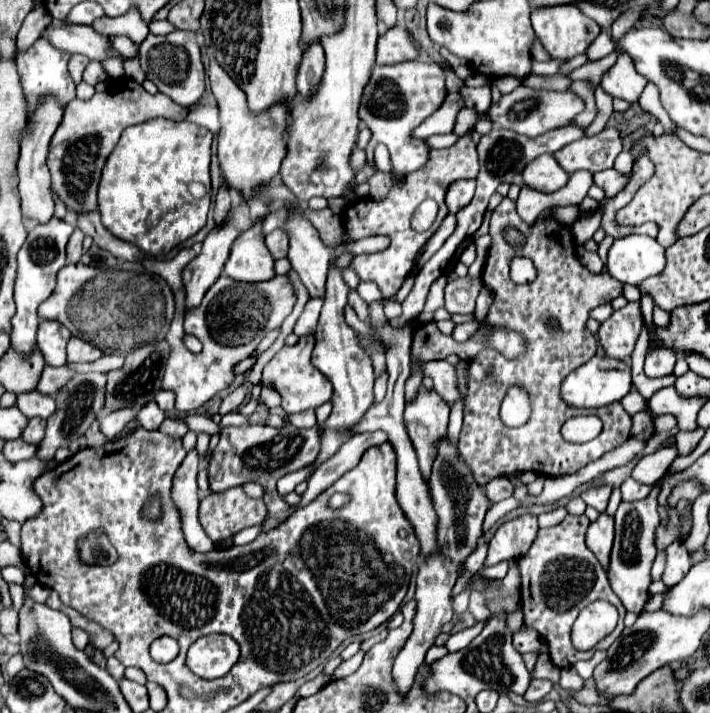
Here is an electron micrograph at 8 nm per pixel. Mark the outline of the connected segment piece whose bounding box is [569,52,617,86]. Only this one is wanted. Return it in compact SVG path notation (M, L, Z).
M611 52L609 56L605 56L605 58L597 60L597 62L587 62L587 64L583 64L583 66L577 68L575 72L571 72L569 78L571 78L571 80L591 80L595 86L599 86L603 74L615 64L615 60L617 60L617 52Z

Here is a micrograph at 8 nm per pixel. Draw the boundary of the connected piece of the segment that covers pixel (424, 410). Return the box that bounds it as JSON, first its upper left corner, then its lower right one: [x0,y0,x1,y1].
[403,384,449,480]

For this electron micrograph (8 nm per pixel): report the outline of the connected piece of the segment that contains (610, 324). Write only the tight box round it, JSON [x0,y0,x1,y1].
[597,302,643,360]

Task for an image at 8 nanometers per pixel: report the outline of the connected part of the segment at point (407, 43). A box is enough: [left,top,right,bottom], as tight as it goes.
[377,26,417,64]

